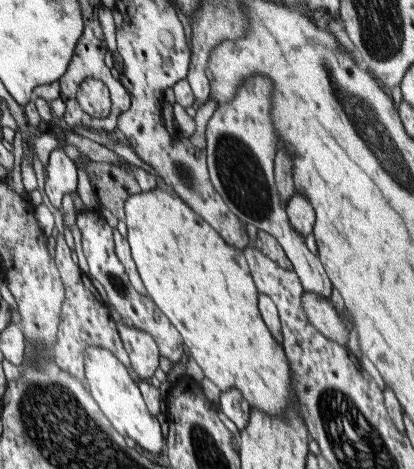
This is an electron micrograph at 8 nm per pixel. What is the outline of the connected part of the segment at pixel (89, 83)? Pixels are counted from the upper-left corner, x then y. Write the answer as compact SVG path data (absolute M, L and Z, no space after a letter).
M85 76L77 84L77 92L75 92L73 100L77 100L79 108L85 114L89 114L97 120L107 118L111 112L111 96L109 96L107 86L101 80L93 80L89 76Z

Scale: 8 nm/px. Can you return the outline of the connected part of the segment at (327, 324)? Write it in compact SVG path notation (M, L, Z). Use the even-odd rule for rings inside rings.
M303 292L299 298L299 306L301 306L301 312L305 314L305 320L309 320L309 324L317 332L321 332L325 338L337 342L339 346L347 344L349 330L343 328L329 298L317 296L313 292Z

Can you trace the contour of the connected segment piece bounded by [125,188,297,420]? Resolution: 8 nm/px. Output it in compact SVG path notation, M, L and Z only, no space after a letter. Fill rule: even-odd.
M155 188L129 196L125 200L125 224L131 260L137 268L141 284L147 290L147 298L173 324L173 328L177 328L187 348L187 356L197 362L203 378L207 378L221 392L241 392L251 410L265 412L277 420L285 420L283 416L287 416L287 412L297 406L291 364L285 356L283 346L273 338L259 316L259 290L253 284L247 268L235 262L235 248L227 246L227 242L223 242L199 214L195 214L181 198L169 190Z

